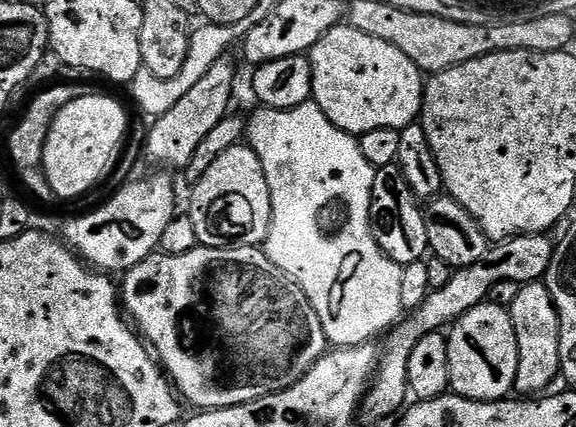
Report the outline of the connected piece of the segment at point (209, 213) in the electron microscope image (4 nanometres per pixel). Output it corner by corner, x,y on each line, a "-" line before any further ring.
238,145
227,149
207,173
192,184
193,196
189,199
189,211
187,218
191,225
195,225
198,244
202,247
228,247
236,245
239,247
256,247
264,244
269,236
269,226
273,223
273,212
275,210
275,197
269,191
267,177
263,173
261,159
248,145

